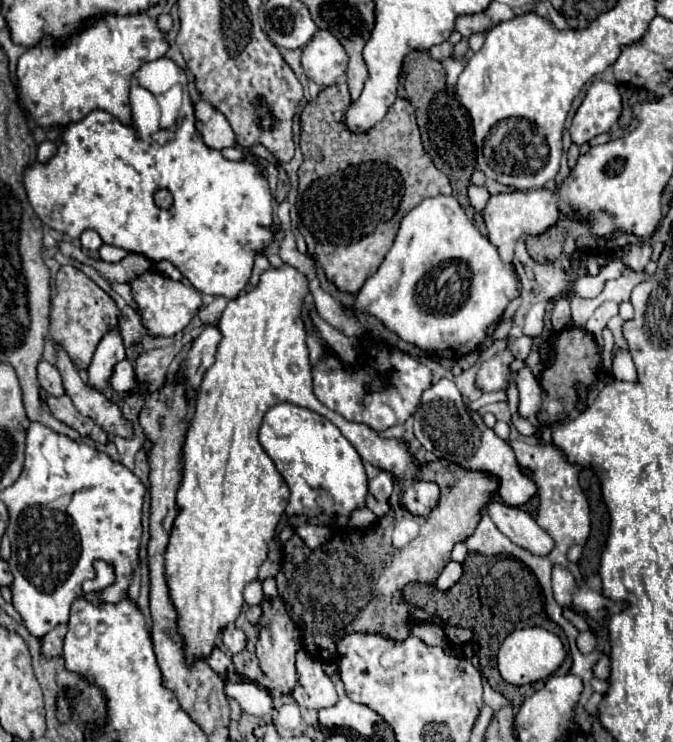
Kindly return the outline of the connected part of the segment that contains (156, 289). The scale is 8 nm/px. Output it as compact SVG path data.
M145 271L141 273L141 277L131 281L131 295L137 303L141 323L151 333L151 337L173 337L175 333L183 331L191 323L191 319L197 315L201 307L201 295L197 289L181 281L163 277L157 271Z

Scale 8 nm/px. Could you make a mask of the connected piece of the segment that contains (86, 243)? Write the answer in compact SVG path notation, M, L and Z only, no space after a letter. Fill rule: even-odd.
M87 229L87 231L81 233L81 245L85 249L89 249L89 251L99 251L99 247L103 245L103 241L101 241L101 237L95 231Z

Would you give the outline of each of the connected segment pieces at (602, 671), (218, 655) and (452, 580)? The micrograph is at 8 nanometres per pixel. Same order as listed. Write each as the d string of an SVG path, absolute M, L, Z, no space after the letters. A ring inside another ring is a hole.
M603 655L601 659L599 659L599 663L595 665L595 677L601 680L608 680L609 675L611 675L611 661L609 661L609 657L607 655Z
M213 649L213 653L211 653L211 657L207 657L205 659L217 673L225 673L227 671L227 667L231 665L231 659L229 659L229 655L227 653L223 653L221 649Z
M449 561L449 563L445 565L445 569L443 569L441 577L437 579L437 587L439 587L441 591L449 589L451 585L455 585L455 583L459 581L461 573L463 573L463 567L461 567L461 563L455 563L455 561Z

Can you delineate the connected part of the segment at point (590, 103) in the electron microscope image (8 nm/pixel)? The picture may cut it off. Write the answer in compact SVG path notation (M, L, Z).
M599 79L593 81L569 129L573 143L583 145L595 135L609 131L609 127L619 119L619 113L621 93L617 85Z

